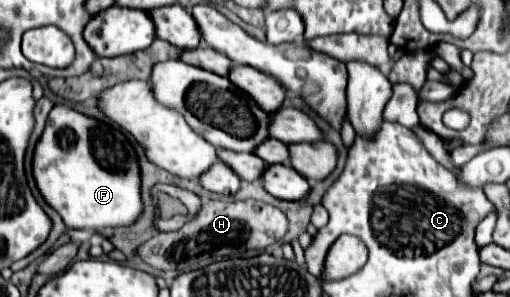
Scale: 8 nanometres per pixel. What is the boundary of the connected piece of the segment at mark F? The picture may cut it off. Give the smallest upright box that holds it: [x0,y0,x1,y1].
[33,104,143,230]

